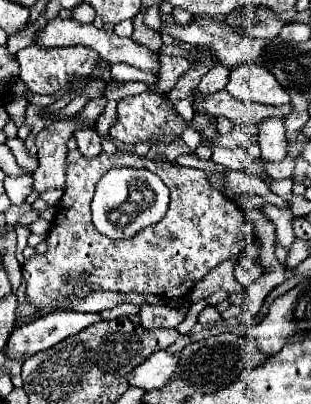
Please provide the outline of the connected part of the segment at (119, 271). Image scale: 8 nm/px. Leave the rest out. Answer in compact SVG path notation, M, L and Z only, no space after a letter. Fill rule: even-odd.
M117 150L115 154L101 152L91 160L79 158L75 164L67 166L65 194L57 204L53 226L47 232L47 252L35 254L21 266L27 284L27 300L35 312L49 314L67 310L61 306L67 298L79 300L97 290L159 294L165 300L185 298L209 270L239 251L235 236L241 234L243 224L243 212L209 184L203 170L183 168L173 162L153 162L127 150ZM113 166L147 168L171 190L171 204L165 218L157 226L141 230L141 234L129 238L129 242L113 242L97 234L91 226L89 202L95 184Z

